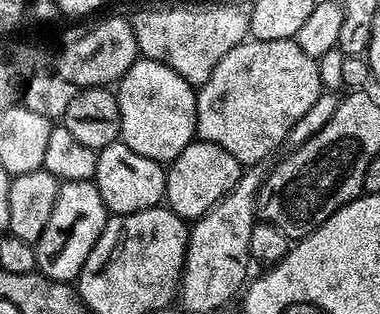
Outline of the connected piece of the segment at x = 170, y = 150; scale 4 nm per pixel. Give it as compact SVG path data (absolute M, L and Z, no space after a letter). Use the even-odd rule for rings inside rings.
M139 58L116 85L115 91L121 114L120 143L131 146L135 154L143 154L143 158L152 160L172 162L197 136L197 94L194 85L187 83L179 74L175 74L171 66Z

